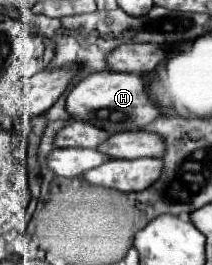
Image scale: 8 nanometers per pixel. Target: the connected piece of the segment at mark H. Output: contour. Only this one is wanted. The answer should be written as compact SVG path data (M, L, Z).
M115 71L89 73L81 81L77 81L73 89L67 93L65 109L73 119L105 129L107 133L137 131L161 115L161 111L147 97L145 79L141 79L139 75L115 73Z

